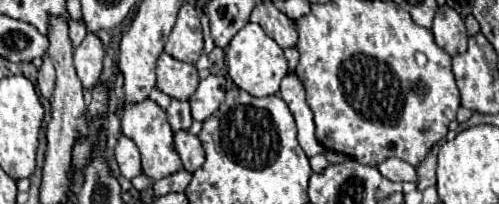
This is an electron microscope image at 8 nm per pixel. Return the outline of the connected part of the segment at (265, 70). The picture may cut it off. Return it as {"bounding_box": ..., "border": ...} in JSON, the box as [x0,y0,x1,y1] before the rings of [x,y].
{"bounding_box":[226,23,288,97],"border":[[[248,23],[244,29],[240,29],[232,41],[226,47],[226,65],[228,75],[232,81],[246,93],[254,97],[268,97],[276,95],[280,89],[282,77],[288,73],[288,63],[284,57],[284,51],[276,45],[274,39],[270,39],[258,23]]]}

